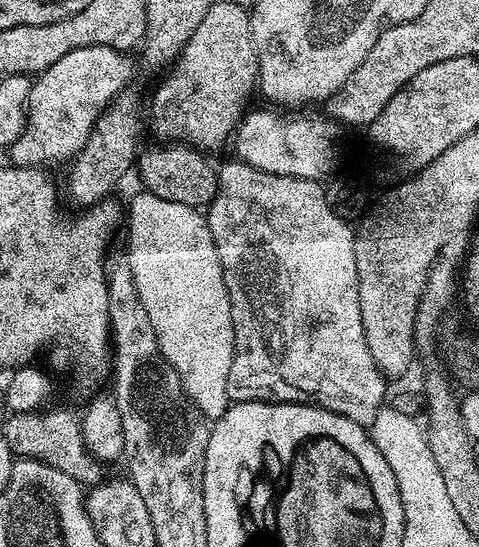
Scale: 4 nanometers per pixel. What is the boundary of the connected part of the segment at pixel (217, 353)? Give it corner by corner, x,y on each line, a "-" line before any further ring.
145,190
139,194
126,207
126,254
130,261
130,273
134,273
138,297
142,297
142,305
146,305
160,352
178,373
192,404
203,413
205,419
218,420
230,406
226,377
230,377
230,361
234,353
234,325
230,317
230,297
224,284
224,270
218,261
214,237
208,228
207,218
197,208
178,205
178,201
162,201
162,197
154,197

